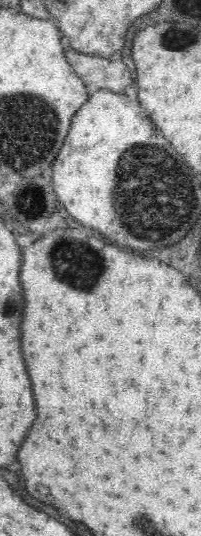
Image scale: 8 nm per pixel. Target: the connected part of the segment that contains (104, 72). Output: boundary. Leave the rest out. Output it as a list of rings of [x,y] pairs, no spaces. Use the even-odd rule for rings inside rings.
[[[67,49],[64,55],[74,71],[85,84],[88,94],[99,89],[107,89],[116,93],[124,92],[134,81],[127,66],[119,60],[111,60],[101,56],[83,55],[75,49]]]

